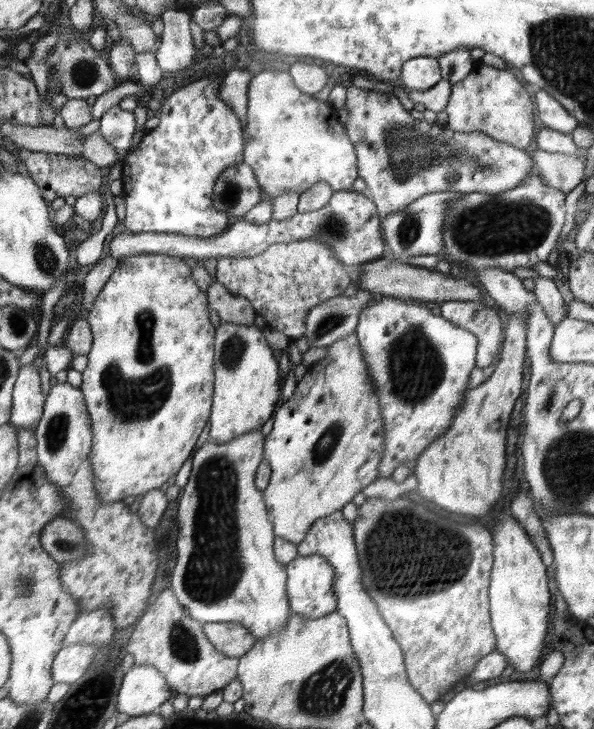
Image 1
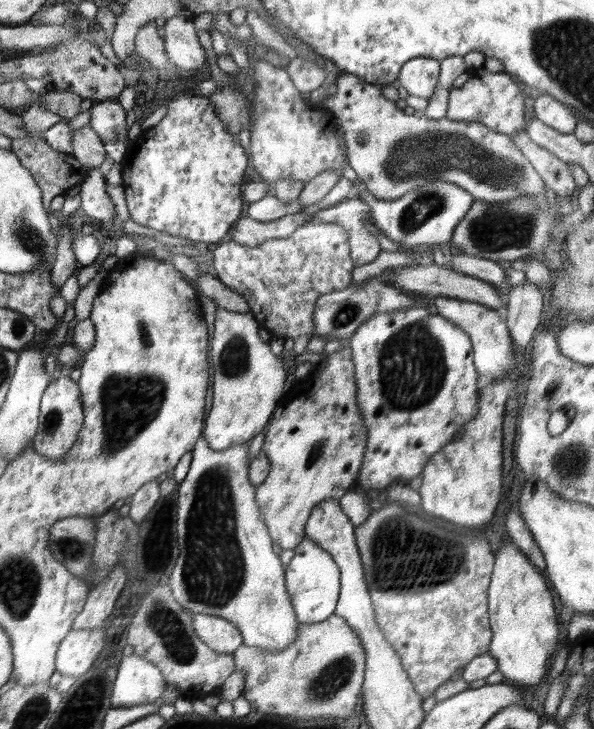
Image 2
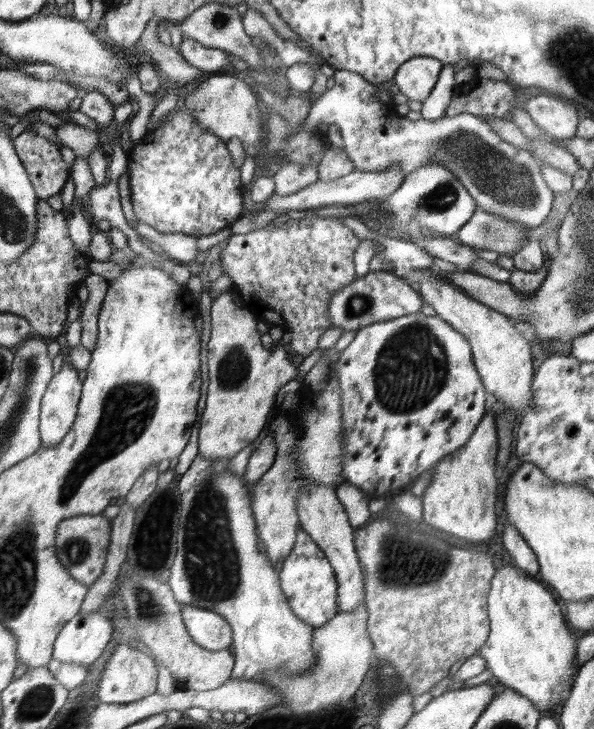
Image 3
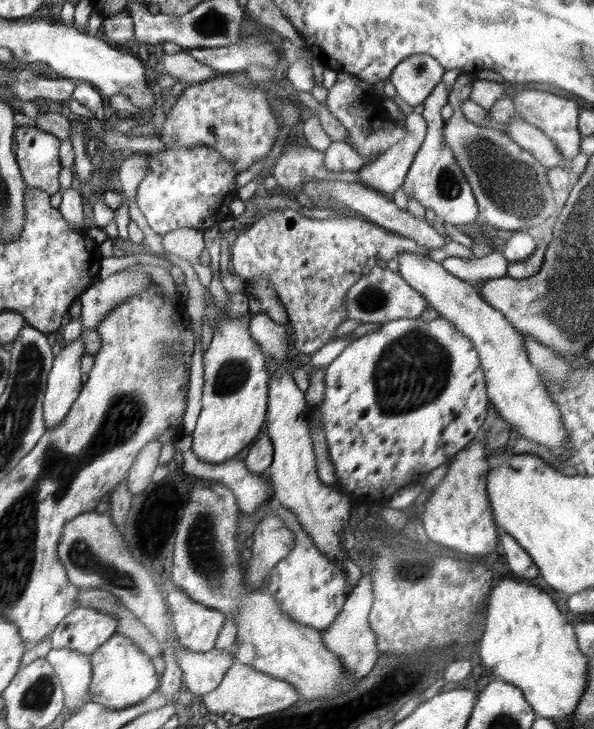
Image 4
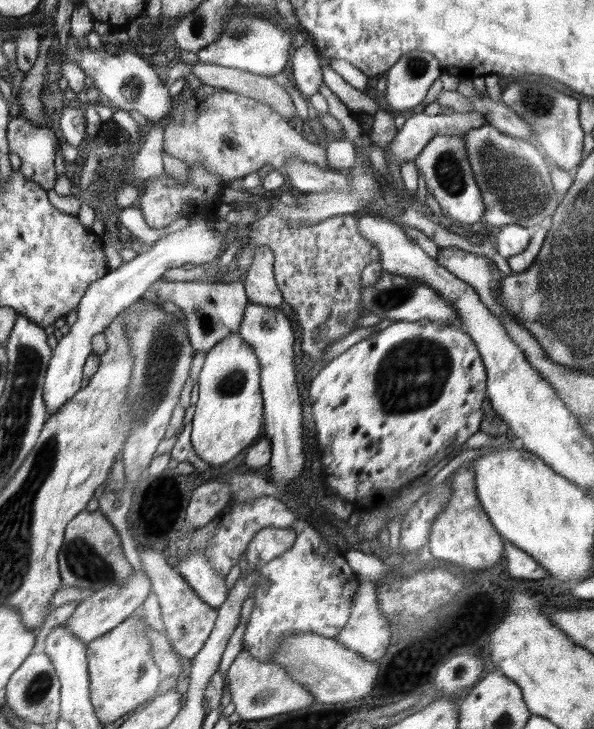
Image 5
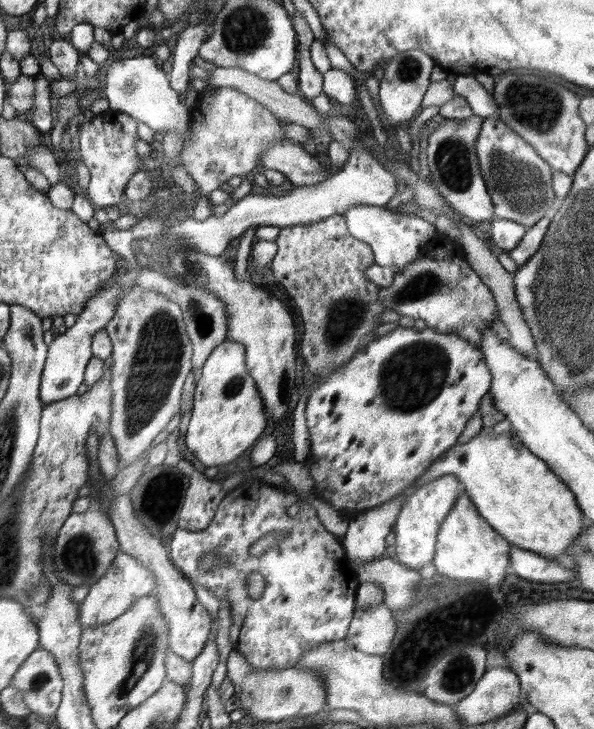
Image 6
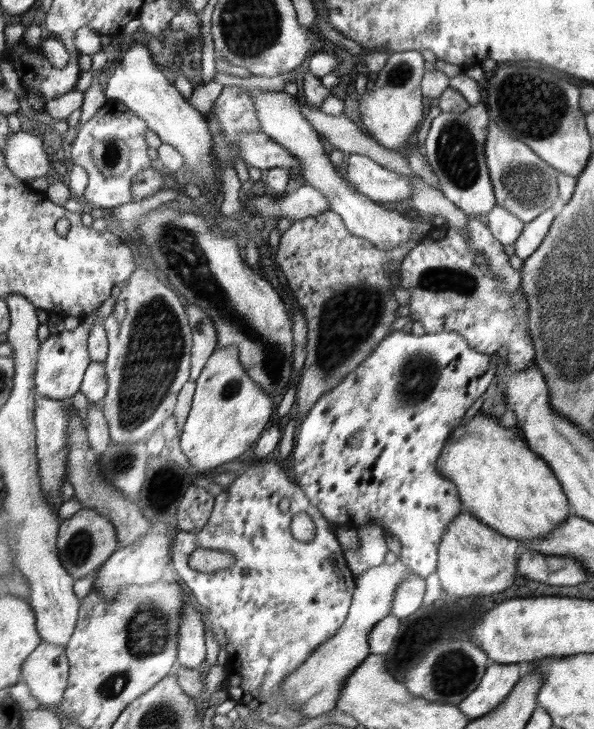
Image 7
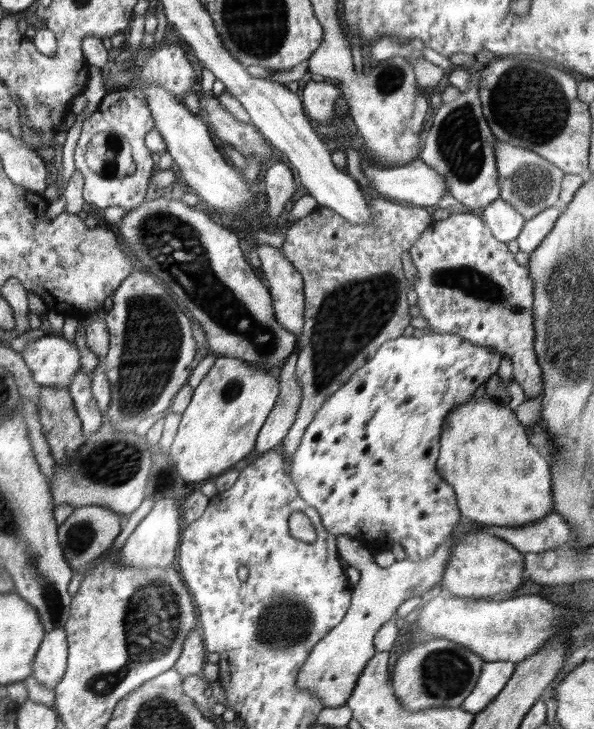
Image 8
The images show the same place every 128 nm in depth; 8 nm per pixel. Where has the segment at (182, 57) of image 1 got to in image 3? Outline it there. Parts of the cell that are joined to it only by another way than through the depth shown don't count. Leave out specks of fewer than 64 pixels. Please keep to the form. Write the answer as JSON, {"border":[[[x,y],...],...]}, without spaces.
{"border":[[[182,36],[182,43],[178,51],[190,65],[206,72],[216,73],[231,65],[225,50],[206,48],[206,46],[198,44],[196,40],[190,40],[184,36]]]}

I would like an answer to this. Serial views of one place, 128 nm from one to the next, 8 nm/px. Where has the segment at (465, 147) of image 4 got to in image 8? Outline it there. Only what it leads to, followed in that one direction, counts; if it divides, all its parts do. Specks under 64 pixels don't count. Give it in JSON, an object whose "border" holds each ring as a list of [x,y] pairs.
{"border":[[[498,140],[495,146],[495,154],[498,184],[501,191],[499,198],[516,208],[526,221],[540,214],[544,209],[555,206],[561,191],[560,183],[565,174],[560,168],[545,160],[536,152],[532,152],[532,150],[505,144]]]}

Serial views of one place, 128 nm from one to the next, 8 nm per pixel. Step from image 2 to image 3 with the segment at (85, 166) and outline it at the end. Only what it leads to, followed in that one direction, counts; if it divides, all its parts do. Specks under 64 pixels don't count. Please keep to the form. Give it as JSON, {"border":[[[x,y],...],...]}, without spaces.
{"border":[[[73,121],[64,122],[56,126],[56,136],[61,141],[62,147],[74,151],[76,158],[83,158],[88,163],[88,157],[93,150],[99,149],[101,141],[98,133],[84,129]]]}

